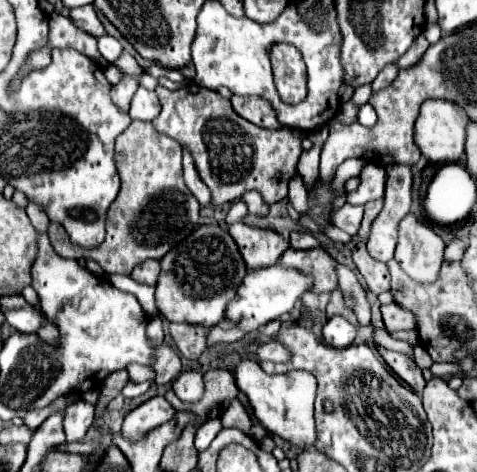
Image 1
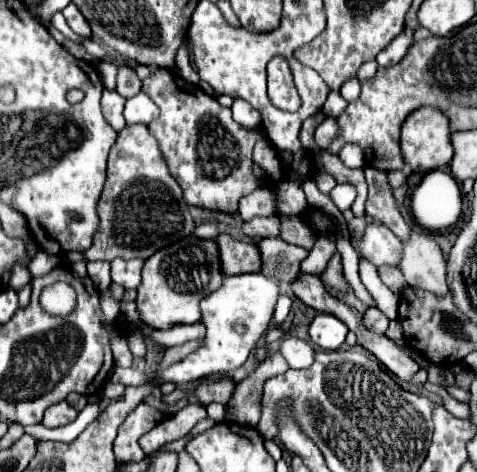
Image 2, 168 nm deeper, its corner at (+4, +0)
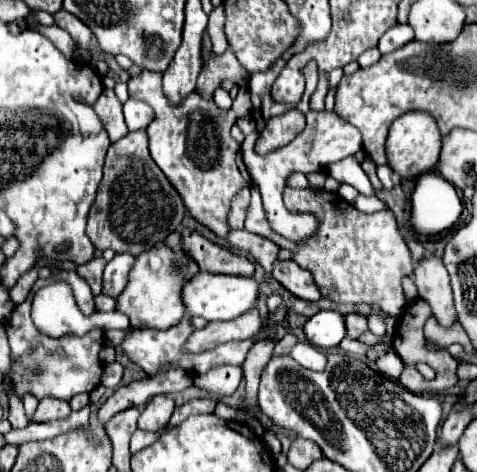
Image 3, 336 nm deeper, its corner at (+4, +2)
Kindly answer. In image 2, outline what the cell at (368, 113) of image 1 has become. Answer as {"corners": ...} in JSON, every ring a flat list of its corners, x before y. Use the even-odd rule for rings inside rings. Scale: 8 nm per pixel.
{"corners":[[358,78,348,80,348,82,340,88,340,94,342,94,342,98,344,98,348,104,350,104,350,102,356,102,358,96,360,96,360,82,358,82]]}

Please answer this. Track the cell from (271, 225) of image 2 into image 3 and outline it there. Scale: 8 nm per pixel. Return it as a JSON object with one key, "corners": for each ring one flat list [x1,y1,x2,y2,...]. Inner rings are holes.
{"corners":[[252,184,252,202,248,208,246,230,272,240,274,244,278,244,278,248,290,250,292,260,314,276,314,282,322,298,328,298,332,302,346,302,346,304,358,304,358,302,374,304,382,312,392,316,400,316,406,310,408,302,404,298,402,278,412,276,414,262,398,230,392,210,364,214,346,200,342,200,340,194,336,192,330,194,326,190,314,190,314,188,300,188,300,190,288,188,288,210,310,212,318,216,320,220,318,232,312,238,296,244,278,236,270,228,264,216,258,186]]}

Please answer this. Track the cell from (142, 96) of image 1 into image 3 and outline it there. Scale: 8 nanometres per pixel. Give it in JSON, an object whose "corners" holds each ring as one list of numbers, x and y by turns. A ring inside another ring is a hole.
{"corners":[[128,100,124,104,124,120,128,124,128,130,142,130,154,120,154,110,142,102,142,100]]}

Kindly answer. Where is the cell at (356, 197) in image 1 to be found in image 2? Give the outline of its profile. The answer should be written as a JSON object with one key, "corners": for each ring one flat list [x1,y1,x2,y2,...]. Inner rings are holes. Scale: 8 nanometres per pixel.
{"corners":[[338,184,332,192,330,198,334,200,334,204,344,212,352,206,352,202,356,200,356,188,352,184]]}

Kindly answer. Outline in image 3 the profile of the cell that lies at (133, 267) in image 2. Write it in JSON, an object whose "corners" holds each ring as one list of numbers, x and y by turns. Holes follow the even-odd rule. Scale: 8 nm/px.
{"corners":[[116,254,104,268,104,280,102,280,102,294,108,294,116,298,126,282,128,282,128,272,134,264,134,256,130,254]]}

